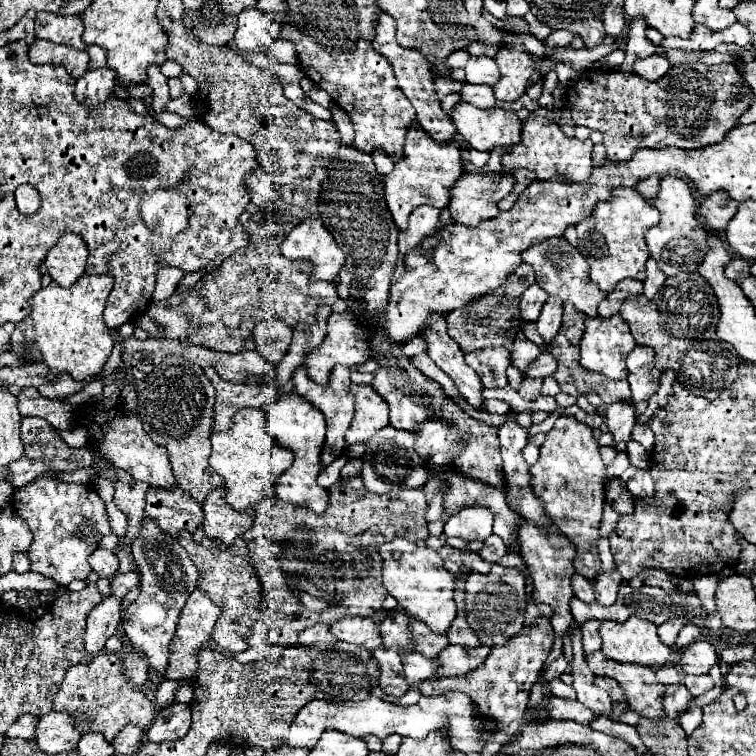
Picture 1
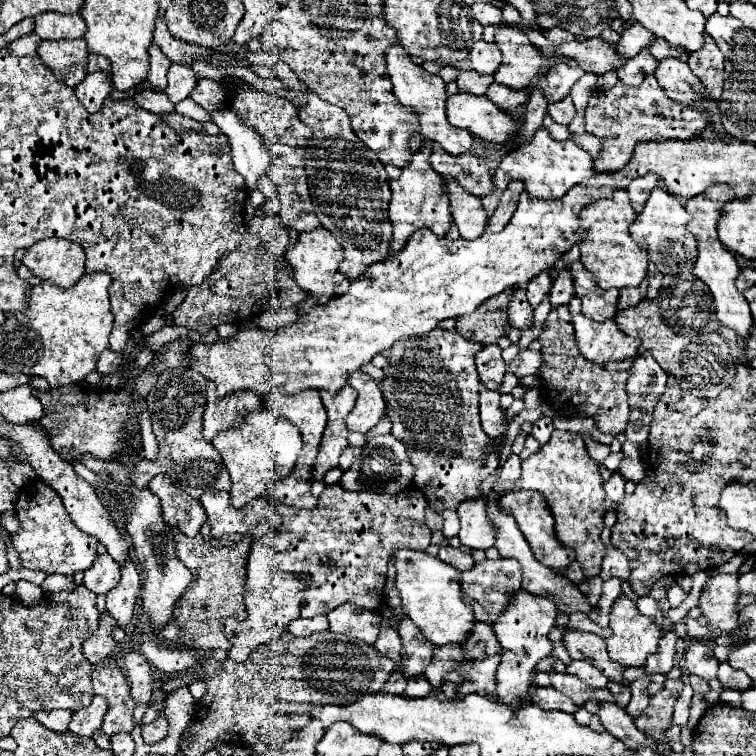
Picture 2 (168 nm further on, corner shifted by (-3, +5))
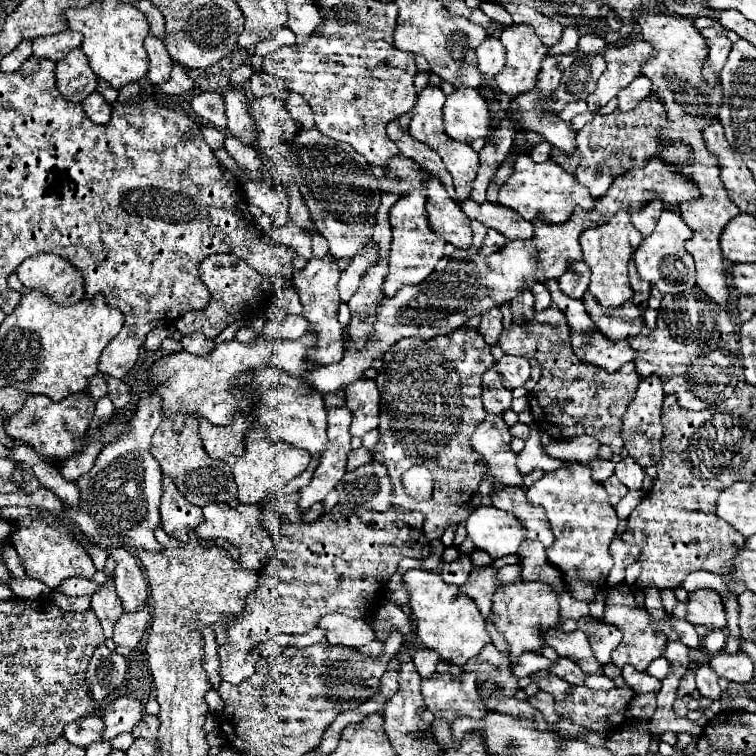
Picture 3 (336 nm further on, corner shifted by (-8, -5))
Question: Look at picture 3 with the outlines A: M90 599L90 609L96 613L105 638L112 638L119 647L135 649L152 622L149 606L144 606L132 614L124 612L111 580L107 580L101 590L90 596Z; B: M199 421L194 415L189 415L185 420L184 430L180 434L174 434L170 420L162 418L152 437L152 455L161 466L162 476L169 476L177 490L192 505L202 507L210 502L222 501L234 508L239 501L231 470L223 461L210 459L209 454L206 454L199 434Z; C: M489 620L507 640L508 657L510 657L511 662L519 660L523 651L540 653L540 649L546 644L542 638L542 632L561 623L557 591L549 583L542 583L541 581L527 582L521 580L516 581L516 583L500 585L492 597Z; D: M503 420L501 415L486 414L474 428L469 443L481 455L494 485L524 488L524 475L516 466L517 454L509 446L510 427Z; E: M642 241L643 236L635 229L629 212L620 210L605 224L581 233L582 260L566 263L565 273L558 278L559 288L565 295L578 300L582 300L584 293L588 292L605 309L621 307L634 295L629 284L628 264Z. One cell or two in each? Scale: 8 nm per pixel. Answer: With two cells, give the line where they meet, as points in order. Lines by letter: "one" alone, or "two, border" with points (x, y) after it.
A: two, border (123, 611), (113, 627), (112, 638)
B: one
C: one
D: one
E: two, border (581, 260), (589, 270), (587, 291)

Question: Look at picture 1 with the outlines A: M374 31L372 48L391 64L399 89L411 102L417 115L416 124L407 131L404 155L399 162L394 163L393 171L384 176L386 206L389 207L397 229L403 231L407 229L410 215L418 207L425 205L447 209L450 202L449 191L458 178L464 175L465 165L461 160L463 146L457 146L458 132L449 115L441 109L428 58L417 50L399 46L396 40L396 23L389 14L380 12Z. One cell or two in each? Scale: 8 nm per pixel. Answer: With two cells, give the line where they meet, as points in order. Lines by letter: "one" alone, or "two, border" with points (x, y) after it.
A: two, border (417, 122), (432, 139), (438, 142), (456, 141)

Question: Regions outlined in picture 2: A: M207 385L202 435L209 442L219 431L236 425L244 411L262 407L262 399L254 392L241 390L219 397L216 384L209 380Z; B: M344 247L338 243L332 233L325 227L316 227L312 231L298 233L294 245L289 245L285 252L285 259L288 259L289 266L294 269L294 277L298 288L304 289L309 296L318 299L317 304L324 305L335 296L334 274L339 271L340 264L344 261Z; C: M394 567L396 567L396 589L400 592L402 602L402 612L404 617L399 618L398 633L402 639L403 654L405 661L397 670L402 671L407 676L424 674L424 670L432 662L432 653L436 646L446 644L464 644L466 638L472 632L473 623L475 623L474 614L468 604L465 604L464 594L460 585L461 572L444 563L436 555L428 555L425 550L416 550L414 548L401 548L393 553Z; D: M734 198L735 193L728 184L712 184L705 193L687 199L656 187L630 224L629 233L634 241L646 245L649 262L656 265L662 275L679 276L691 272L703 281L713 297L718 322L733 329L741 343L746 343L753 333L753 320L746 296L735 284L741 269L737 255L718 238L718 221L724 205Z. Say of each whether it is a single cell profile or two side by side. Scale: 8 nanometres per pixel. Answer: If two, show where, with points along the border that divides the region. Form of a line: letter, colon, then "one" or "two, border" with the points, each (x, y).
A: one
B: one
C: two, border (404, 616), (406, 615), (435, 646)
D: two, border (685, 199), (683, 207), (691, 216), (686, 228), (695, 237), (697, 246), (691, 272)

